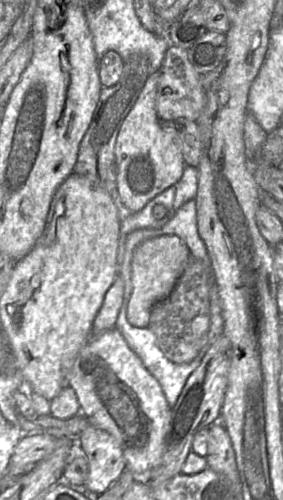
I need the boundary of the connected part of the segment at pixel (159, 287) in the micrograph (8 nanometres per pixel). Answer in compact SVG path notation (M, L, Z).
M176 235L146 239L136 248L132 259L132 293L127 307L127 318L133 326L149 326L153 306L173 291L188 264L190 255L185 242Z

